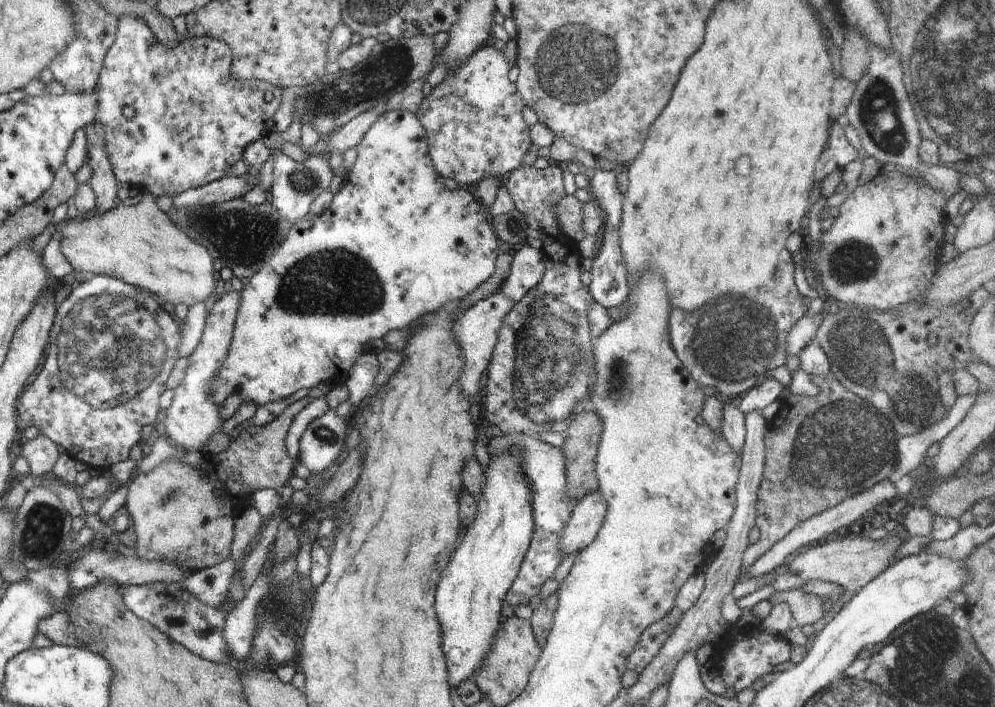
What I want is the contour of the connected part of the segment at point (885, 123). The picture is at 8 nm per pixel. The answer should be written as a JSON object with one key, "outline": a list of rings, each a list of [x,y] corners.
{"outline":[[[872,43],[868,48],[868,54],[872,62],[868,66],[868,72],[856,83],[854,96],[845,112],[846,118],[858,133],[862,143],[861,147],[866,150],[868,156],[880,160],[883,164],[895,164],[897,169],[917,173],[932,188],[942,192],[950,200],[962,191],[962,186],[960,186],[962,174],[942,165],[928,166],[919,159],[918,147],[922,140],[921,130],[903,83],[900,56],[893,48],[880,50]]]}

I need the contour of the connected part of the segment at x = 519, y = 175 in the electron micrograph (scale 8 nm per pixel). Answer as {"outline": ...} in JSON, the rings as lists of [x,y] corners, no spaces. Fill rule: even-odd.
{"outline":[[[551,161],[545,169],[521,165],[520,168],[516,168],[516,170],[511,172],[509,180],[505,184],[515,204],[515,208],[524,214],[524,216],[534,218],[534,222],[536,222],[534,228],[540,230],[540,232],[558,234],[558,228],[556,228],[556,206],[558,206],[558,202],[565,195],[562,178],[563,170],[562,165]]]}

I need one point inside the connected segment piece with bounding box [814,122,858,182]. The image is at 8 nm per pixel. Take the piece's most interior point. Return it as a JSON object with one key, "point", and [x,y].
{"point":[839,152]}

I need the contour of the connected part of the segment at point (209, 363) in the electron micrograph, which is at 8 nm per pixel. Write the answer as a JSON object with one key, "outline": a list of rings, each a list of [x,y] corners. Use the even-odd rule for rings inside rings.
{"outline":[[[232,289],[222,294],[214,302],[212,309],[207,313],[208,318],[200,344],[196,346],[194,352],[188,358],[190,364],[187,364],[188,369],[184,381],[178,388],[174,388],[174,400],[166,409],[164,420],[166,435],[180,448],[202,452],[212,435],[222,429],[223,419],[220,417],[219,405],[210,400],[210,388],[212,388],[214,376],[218,374],[218,370],[224,364],[224,360],[229,353],[236,324],[236,315],[240,310],[240,300],[242,300],[240,295],[240,292]]]}

